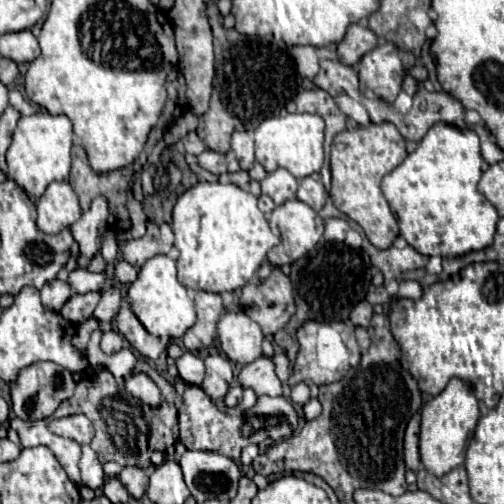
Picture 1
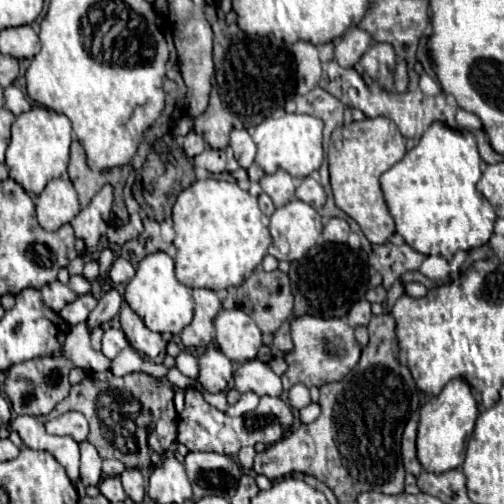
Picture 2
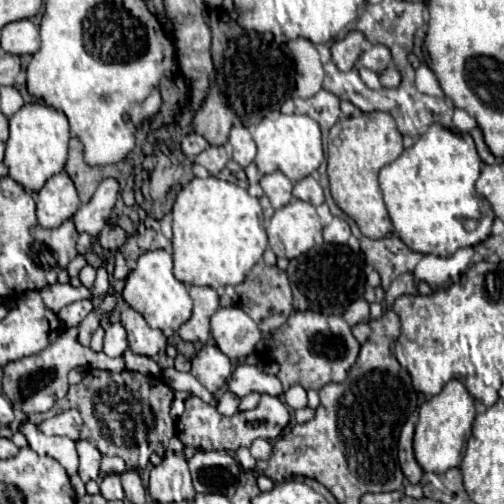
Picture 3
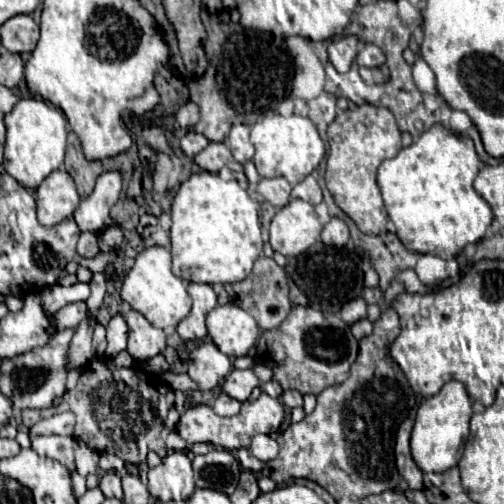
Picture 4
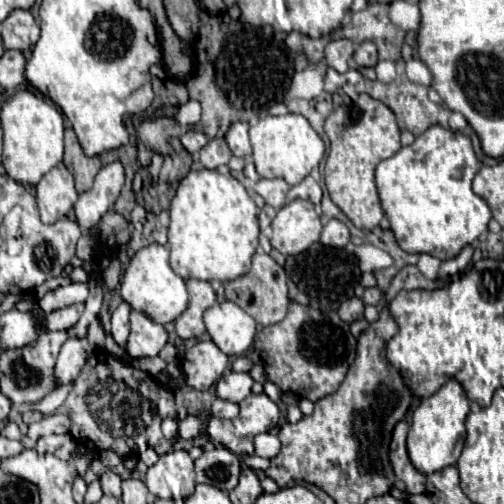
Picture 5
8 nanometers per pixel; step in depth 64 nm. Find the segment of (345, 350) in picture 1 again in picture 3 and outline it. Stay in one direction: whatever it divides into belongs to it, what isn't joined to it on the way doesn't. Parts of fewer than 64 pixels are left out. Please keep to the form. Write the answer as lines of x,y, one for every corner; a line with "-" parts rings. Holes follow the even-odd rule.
294,310
292,316
274,334
270,334
266,346
268,344
270,350
266,350
266,356
278,362
280,370
276,376
280,378
284,390
292,384
300,384
306,390
320,390
330,382
344,382
360,352
358,340
340,316
326,316
314,310

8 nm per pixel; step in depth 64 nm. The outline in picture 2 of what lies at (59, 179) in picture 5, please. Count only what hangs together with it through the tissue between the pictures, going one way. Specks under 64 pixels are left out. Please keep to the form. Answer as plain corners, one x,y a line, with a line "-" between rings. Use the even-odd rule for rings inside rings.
68,178
50,180
42,194
36,196
38,224
44,230
58,230
60,226
68,224
76,212
80,212
80,204
76,190

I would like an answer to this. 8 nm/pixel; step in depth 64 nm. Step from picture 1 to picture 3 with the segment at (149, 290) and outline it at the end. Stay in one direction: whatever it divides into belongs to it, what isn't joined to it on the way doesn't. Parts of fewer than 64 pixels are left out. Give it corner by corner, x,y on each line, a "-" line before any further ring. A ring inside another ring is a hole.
150,250
138,258
136,268
126,278
122,298
136,312
140,312
152,328
158,328
158,330
174,330
176,332
192,314
192,298
188,294
188,286
174,278
172,256
164,250

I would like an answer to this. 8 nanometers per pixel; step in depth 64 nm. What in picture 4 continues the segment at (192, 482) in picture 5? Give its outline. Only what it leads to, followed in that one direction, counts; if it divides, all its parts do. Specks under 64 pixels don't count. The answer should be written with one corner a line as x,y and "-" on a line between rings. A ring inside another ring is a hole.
170,450
162,464
148,470
148,490
156,500
168,502
168,500
188,500
194,486
192,476
192,462
186,456
186,452
174,452

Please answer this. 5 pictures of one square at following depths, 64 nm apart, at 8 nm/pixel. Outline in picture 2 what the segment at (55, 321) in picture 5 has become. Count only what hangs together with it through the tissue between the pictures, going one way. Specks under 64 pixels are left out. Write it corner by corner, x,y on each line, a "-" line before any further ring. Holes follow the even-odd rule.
80,296
80,298
74,300
72,304
64,306
64,308
60,310
60,316
62,316
70,326
74,326
74,324
84,322
84,320
88,318
90,310
96,308
96,304
98,304
98,302
96,302
94,296

